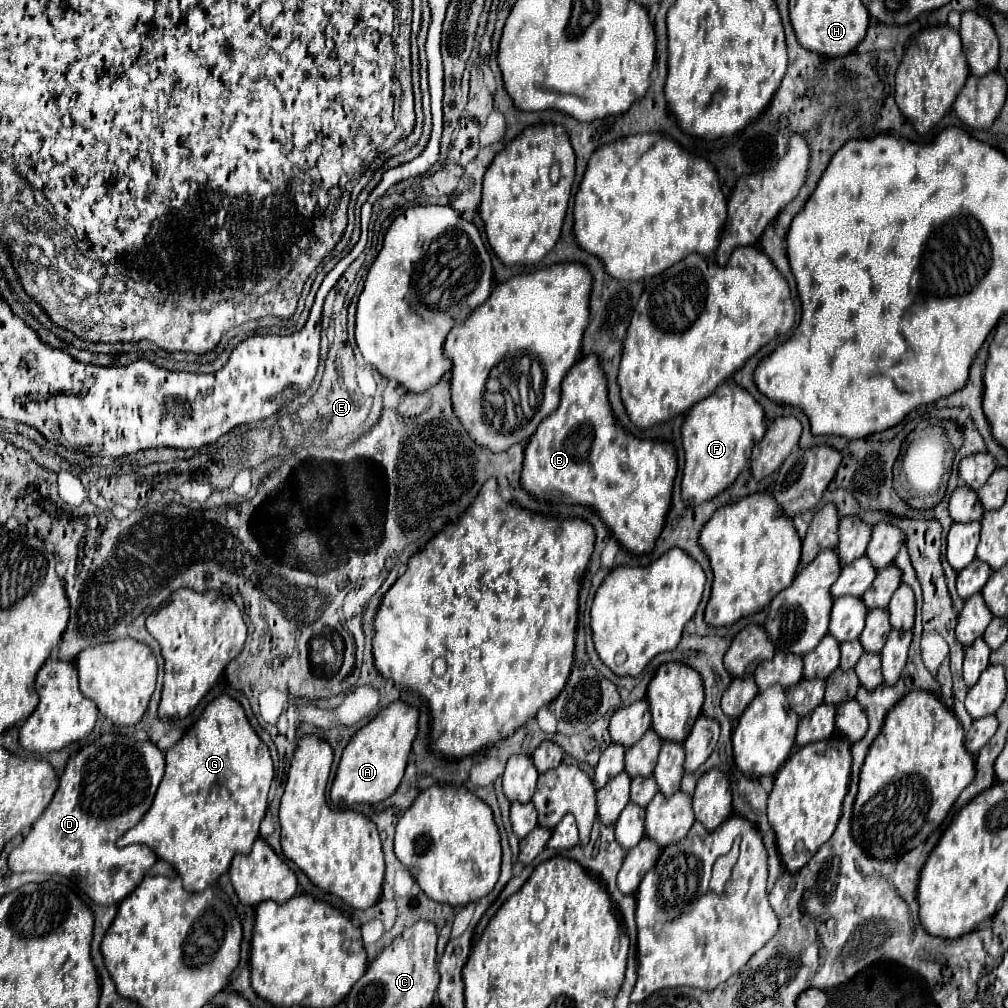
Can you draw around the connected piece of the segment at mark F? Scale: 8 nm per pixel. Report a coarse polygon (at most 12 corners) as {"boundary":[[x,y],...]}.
{"boundary":[[723,383],[681,427],[681,495],[723,493],[765,435],[763,407]]}

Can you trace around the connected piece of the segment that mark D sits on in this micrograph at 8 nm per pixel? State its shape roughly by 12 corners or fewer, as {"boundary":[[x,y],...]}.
{"boundary":[[103,735],[67,761],[13,873],[77,877],[121,903],[157,855],[117,839],[165,771]]}

